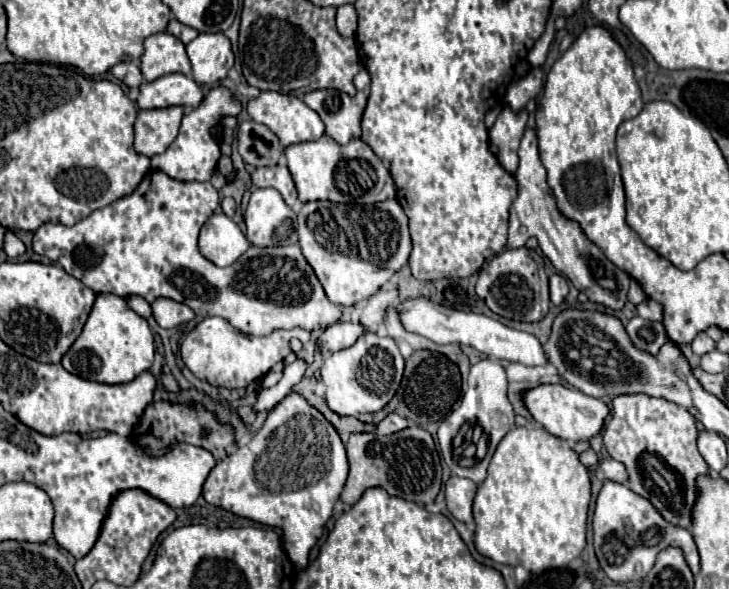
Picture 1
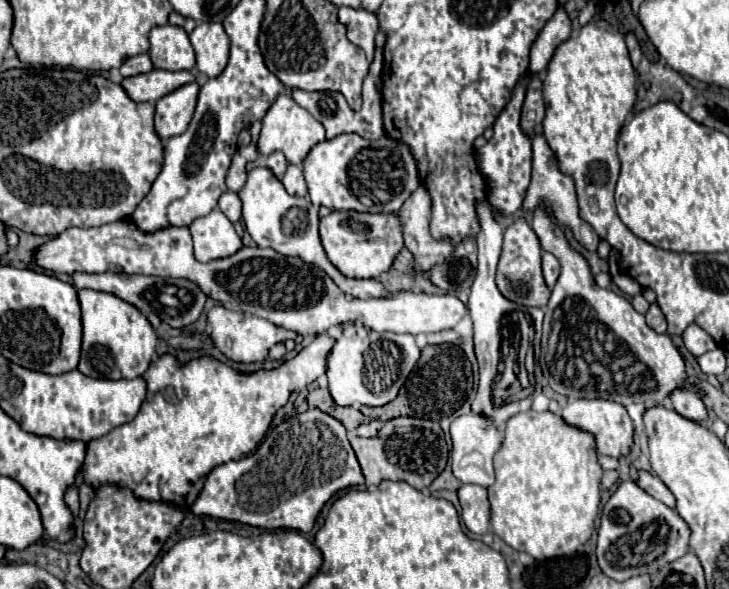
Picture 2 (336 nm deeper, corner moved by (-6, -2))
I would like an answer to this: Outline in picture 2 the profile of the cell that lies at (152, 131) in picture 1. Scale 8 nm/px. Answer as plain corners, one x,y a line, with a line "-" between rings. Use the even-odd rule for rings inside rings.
189,83
183,85
179,89
175,89
171,95
165,95
163,99
157,101
155,107
155,133
167,141
175,135
181,135
195,111
195,103
197,103
197,91
199,85
197,83

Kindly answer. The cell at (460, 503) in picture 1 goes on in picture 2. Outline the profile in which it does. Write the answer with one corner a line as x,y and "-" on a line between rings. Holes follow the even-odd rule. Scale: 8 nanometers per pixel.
461,485
459,487
459,503
461,503
461,517
465,527
471,533
483,535
489,531
489,501
487,489
481,485

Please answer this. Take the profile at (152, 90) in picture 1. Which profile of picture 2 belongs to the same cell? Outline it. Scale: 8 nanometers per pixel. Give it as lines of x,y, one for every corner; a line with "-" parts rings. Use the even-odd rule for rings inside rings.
153,69
149,73
123,79
121,87
137,103
139,101
155,103
161,97
165,97
165,95
173,93
175,89
179,89
187,83
193,83
193,81
195,81
195,75
191,71
159,71
159,69

